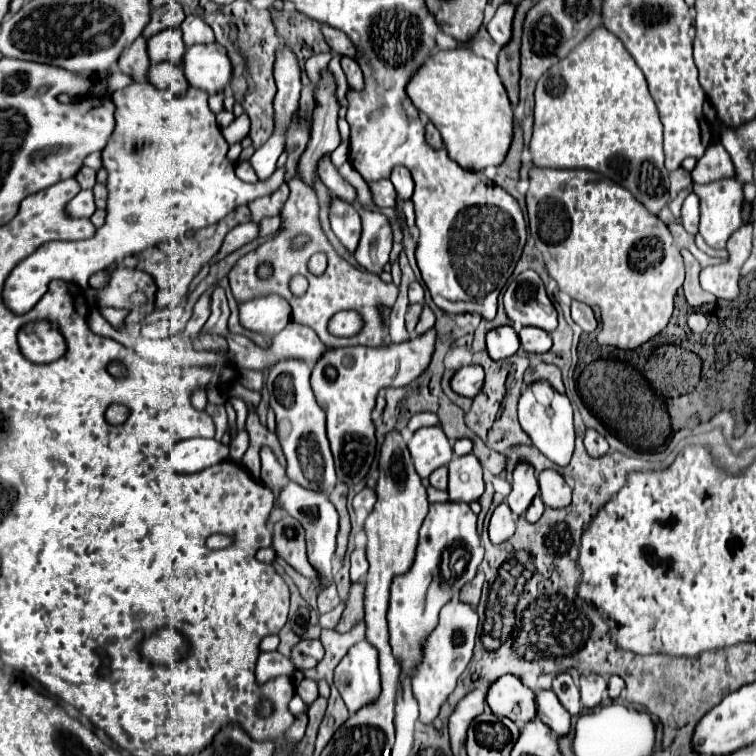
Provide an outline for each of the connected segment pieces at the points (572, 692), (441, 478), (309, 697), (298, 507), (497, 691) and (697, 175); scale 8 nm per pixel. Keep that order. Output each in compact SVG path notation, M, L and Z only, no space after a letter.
M559 673L553 681L553 691L559 697L559 701L563 703L563 707L571 713L571 715L579 715L583 705L581 705L581 697L579 697L579 687L575 685L575 681L571 679L569 673Z
M439 467L437 471L433 471L429 481L437 489L447 489L447 467Z
M303 679L299 685L297 685L297 693L299 693L299 697L307 703L307 705L311 705L315 699L317 699L317 681L313 681L313 679Z
M289 481L289 485L283 487L283 491L279 495L279 501L285 507L285 511L291 517L297 517L301 521L301 525L305 527L305 531L307 531L307 555L309 555L309 561L319 571L323 587L327 587L329 579L331 579L331 555L335 551L335 535L337 535L337 521L339 521L335 505L329 501L325 491L305 489L299 483L295 483L295 481Z
M503 675L503 677L499 677L491 685L491 689L487 691L487 703L489 703L489 707L493 709L495 715L509 717L517 725L525 725L525 723L529 723L529 721L533 721L537 717L535 693L527 685L523 685L523 681L519 677L515 677L515 675Z
M721 143L709 145L705 155L697 161L695 169L691 171L691 177L693 177L693 183L699 183L699 185L735 177L733 161Z

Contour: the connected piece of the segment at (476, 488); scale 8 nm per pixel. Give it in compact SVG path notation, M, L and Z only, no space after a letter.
M475 455L455 457L449 463L449 499L471 503L483 493L483 469Z

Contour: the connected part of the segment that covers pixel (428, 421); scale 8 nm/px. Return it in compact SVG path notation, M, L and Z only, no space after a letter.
M417 413L417 415L413 415L411 417L411 421L409 421L409 429L411 431L417 431L417 429L421 429L421 427L427 427L427 425L435 425L439 419L437 419L437 415L433 415L433 413Z

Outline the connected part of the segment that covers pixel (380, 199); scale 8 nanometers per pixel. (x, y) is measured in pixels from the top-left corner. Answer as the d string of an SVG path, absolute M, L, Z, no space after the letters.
M381 179L377 183L369 183L371 187L371 193L373 193L373 199L379 207L395 207L395 201L397 201L397 193L395 193L395 187L391 185L389 179Z

